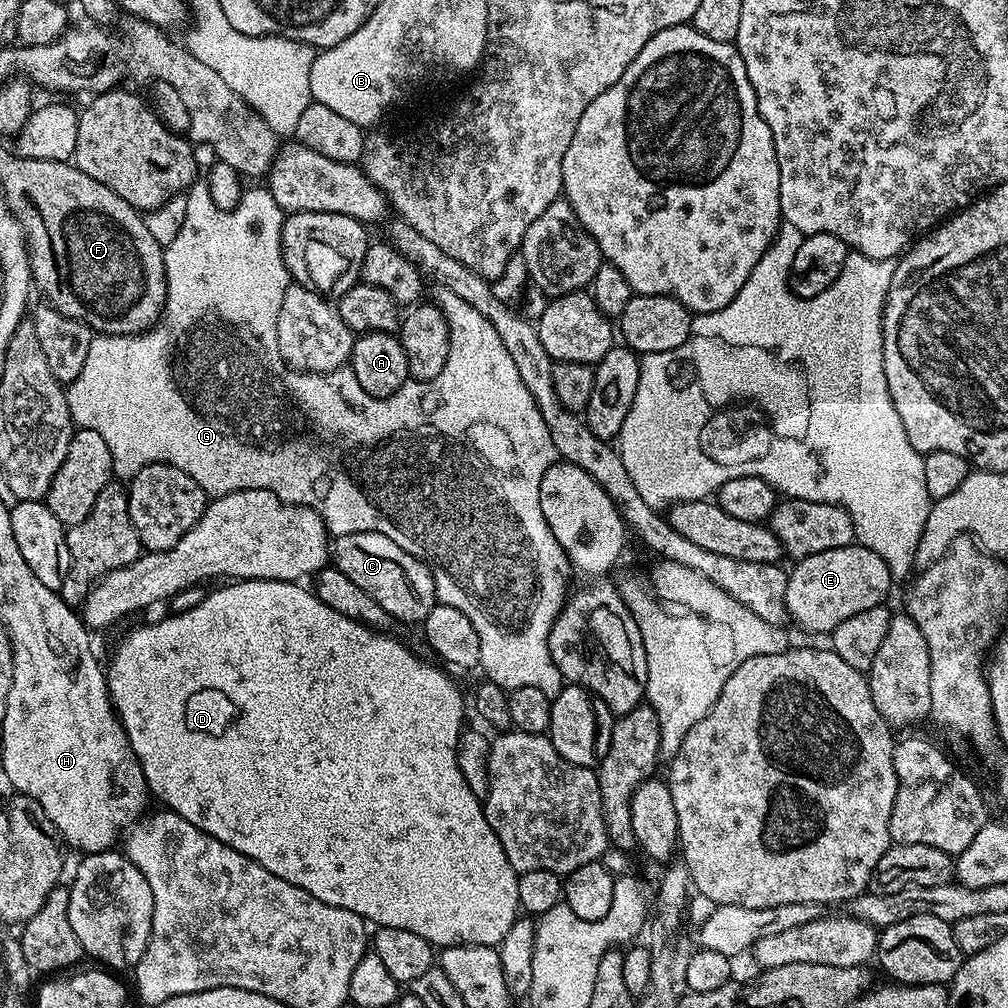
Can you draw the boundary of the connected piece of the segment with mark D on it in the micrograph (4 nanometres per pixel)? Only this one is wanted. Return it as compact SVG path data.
M236 580L225 584L228 584L225 588L214 590L212 588L207 593L205 600L199 602L194 609L186 610L184 613L168 614L165 620L160 620L157 624L144 624L141 628L126 633L121 638L120 645L113 650L112 661L106 664L108 693L112 699L112 706L116 709L117 716L120 717L120 725L124 727L134 754L140 760L151 795L155 799L157 796L164 803L161 805L167 811L177 812L182 818L186 818L186 822L198 826L198 830L218 838L218 842L246 854L246 858L254 858L254 862L258 862L258 866L266 866L266 870L270 870L270 874L278 874L278 878L286 878L286 882L314 894L314 898L318 898L318 902L326 902L330 906L338 906L342 910L356 912L366 922L372 923L373 920L373 925L381 928L410 930L410 934L418 934L418 938L426 938L426 942L440 948L449 948L452 944L499 946L521 911L518 902L518 873L514 870L514 866L510 866L510 858L506 858L506 850L502 850L502 842L498 842L498 834L494 834L494 830L490 830L490 822L486 822L481 797L476 796L474 790L470 790L470 786L466 786L466 778L462 778L462 770L458 770L456 743L460 741L461 731L465 727L465 693L464 696L460 693L459 686L447 676L449 673L439 663L415 656L402 641L388 636L392 634L387 631L368 628L354 618L346 618L346 614L338 614L338 610L330 610L330 606L326 606L326 602L319 600L315 591L308 589L307 592L303 588L305 586L303 583L290 580Z

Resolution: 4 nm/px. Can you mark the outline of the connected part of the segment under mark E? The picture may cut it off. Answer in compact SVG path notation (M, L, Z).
M855 542L842 546L838 550L822 550L822 554L810 554L810 558L799 561L796 569L788 572L786 582L786 610L788 620L796 623L798 627L805 628L808 632L824 632L830 634L846 618L853 614L862 614L862 610L881 607L885 603L888 591L894 587L894 581L886 562L874 554L874 550L866 550Z

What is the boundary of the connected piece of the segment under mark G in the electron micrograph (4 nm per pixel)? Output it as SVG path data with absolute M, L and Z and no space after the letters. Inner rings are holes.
M196 182L188 189L186 202L186 219L184 227L178 230L178 238L164 248L164 268L168 272L168 297L160 313L160 319L146 332L133 332L130 336L93 335L90 342L90 354L86 358L86 366L82 366L82 374L67 385L68 405L72 415L72 423L77 429L89 428L98 430L102 438L106 438L106 446L110 446L112 455L112 471L117 477L131 478L151 464L169 464L180 468L198 486L202 486L205 497L215 498L237 492L243 488L261 488L270 490L283 504L300 504L304 508L312 508L324 519L324 525L333 537L354 534L355 532L377 532L386 534L406 554L414 554L414 558L427 564L436 587L436 599L446 606L454 606L474 622L474 630L478 630L478 642L482 642L480 668L487 679L492 680L505 690L518 686L535 686L548 697L557 696L566 681L560 675L558 666L550 658L550 630L554 626L556 616L564 609L570 595L568 588L568 572L573 571L572 561L562 550L562 546L554 538L546 518L542 514L540 487L542 478L551 464L557 463L556 447L550 438L550 430L546 430L546 422L518 374L514 366L514 358L510 358L510 350L498 338L498 330L490 326L470 302L458 298L451 289L432 284L430 292L431 303L444 312L448 320L450 334L450 350L446 358L446 366L442 366L442 374L429 380L409 379L392 396L386 399L374 398L358 386L358 378L354 378L351 367L345 366L336 372L301 372L299 368L291 368L284 363L282 350L278 346L278 310L282 310L282 297L290 283L288 267L284 261L284 221L286 214L274 202L267 187L250 187L243 193L236 209L219 209L210 196L207 183Z

